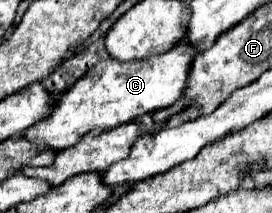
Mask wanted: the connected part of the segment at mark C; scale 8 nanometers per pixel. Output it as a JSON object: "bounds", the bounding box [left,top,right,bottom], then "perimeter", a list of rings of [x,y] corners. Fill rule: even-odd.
{"bounds":[23,42,197,150],"perimeter":[[[179,42],[169,52],[149,56],[147,60],[135,62],[117,62],[113,58],[101,60],[89,72],[85,72],[73,86],[61,92],[61,98],[53,102],[51,112],[37,124],[29,126],[23,132],[23,138],[37,146],[65,150],[71,144],[75,144],[83,134],[95,128],[117,128],[121,124],[133,122],[141,114],[167,108],[181,98],[195,54],[197,52],[193,52],[189,44]]]}

